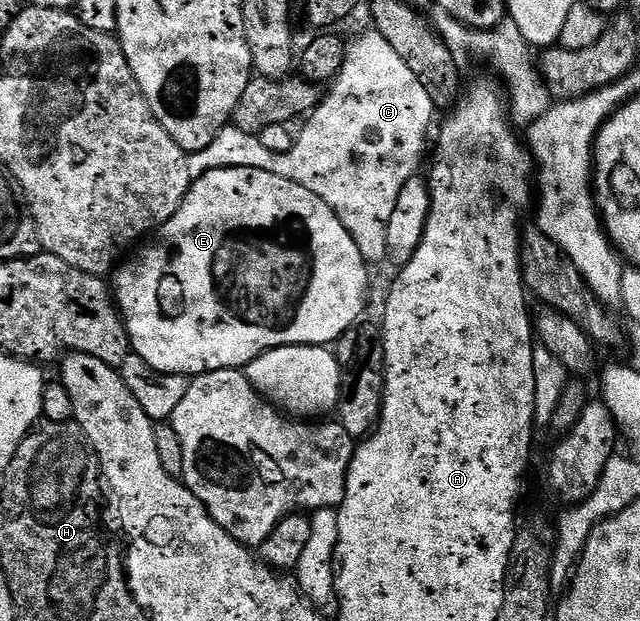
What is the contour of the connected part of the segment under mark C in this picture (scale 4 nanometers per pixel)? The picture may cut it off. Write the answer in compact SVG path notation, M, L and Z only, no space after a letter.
M377 31L369 32L364 34L363 37L356 38L354 42L352 40L349 42L342 74L329 86L329 89L331 88L330 93L328 89L328 92L315 107L314 112L305 118L304 124L306 126L300 131L297 130L294 146L287 153L270 153L267 148L261 146L261 141L257 135L227 127L220 131L220 135L216 135L216 139L212 139L212 143L208 143L208 147L204 147L204 151L196 151L189 154L188 171L191 178L195 178L203 177L209 169L256 167L260 171L272 171L272 175L280 175L284 179L292 179L292 183L300 183L300 187L308 187L308 191L312 191L312 195L324 199L324 203L328 203L328 207L332 207L332 211L340 219L340 223L344 223L344 227L350 232L352 239L356 239L356 247L360 247L360 255L364 255L367 263L374 263L374 261L382 263L386 260L385 240L392 211L396 208L400 191L404 189L404 185L419 172L418 168L422 165L422 152L426 149L426 132L430 129L430 120L436 116L436 110L432 99L428 99L428 91L424 91L424 83L420 83L420 79L416 79L416 75L412 75L412 70L408 68L408 63L404 63L402 56L396 51L392 51L392 46L388 44L388 39L384 39Z

